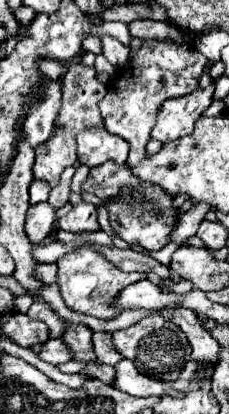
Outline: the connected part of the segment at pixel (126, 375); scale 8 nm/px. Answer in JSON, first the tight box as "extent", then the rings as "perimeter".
{"extent":[113,359,181,397],"perimeter":[[[121,359],[115,365],[115,377],[113,377],[113,387],[117,387],[119,391],[125,391],[133,397],[165,397],[165,395],[173,395],[179,397],[181,393],[175,391],[171,387],[171,383],[165,381],[157,381],[157,379],[149,379],[145,375],[141,375],[137,371],[137,367],[129,361],[129,359]]]}

